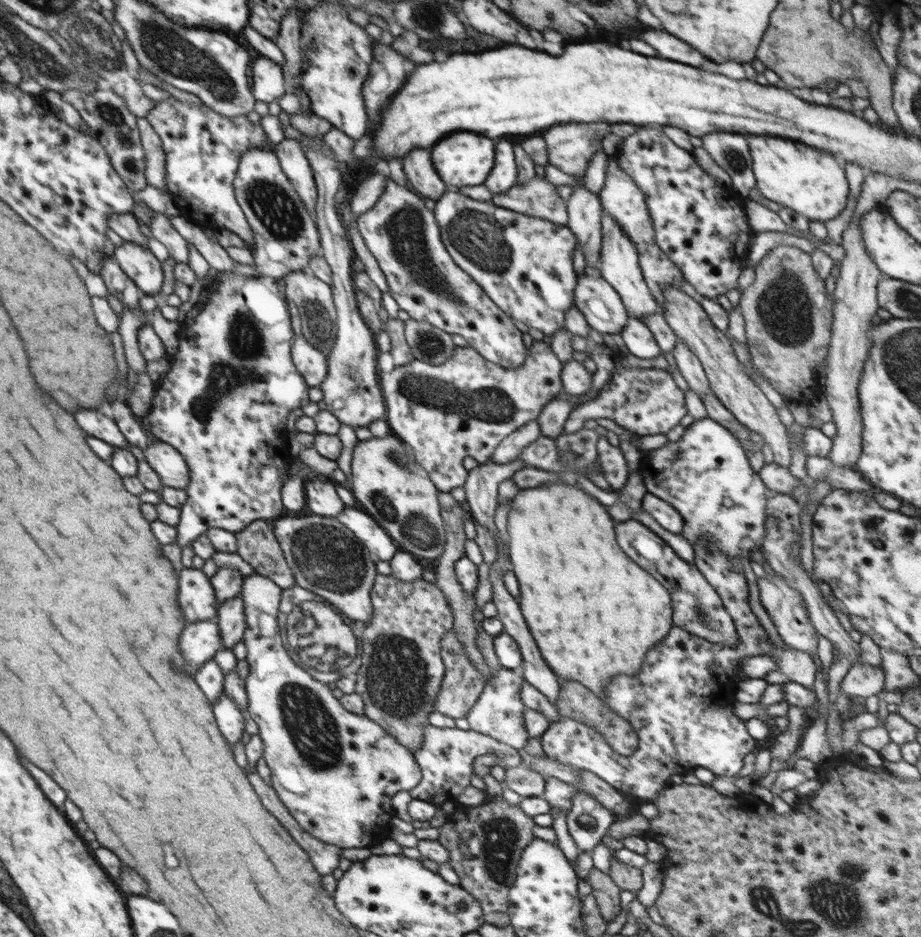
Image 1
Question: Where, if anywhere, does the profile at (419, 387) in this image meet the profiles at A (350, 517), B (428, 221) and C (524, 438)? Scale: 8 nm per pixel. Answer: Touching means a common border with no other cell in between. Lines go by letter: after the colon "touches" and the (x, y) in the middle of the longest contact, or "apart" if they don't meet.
A: apart
B: touches (494, 361)
C: touches (509, 433)

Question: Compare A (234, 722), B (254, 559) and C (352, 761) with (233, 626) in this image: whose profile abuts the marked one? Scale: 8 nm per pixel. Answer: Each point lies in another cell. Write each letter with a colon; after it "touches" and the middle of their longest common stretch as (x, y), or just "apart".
A: apart
B: apart
C: touches (244, 616)

